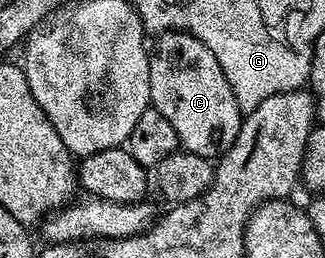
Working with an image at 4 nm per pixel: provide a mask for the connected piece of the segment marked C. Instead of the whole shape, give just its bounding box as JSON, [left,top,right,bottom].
[149,30,241,158]

